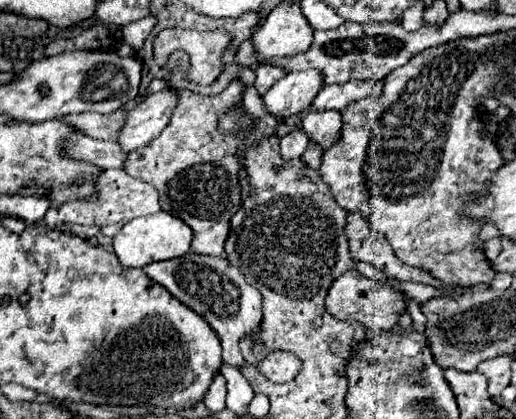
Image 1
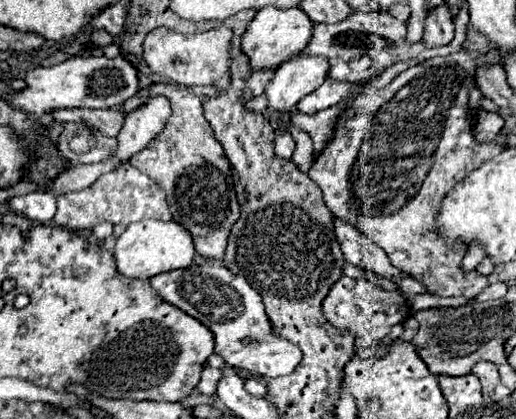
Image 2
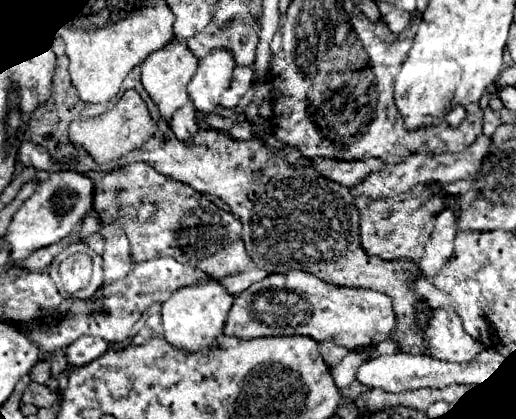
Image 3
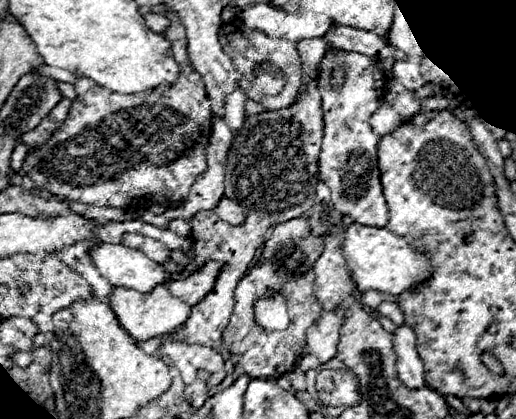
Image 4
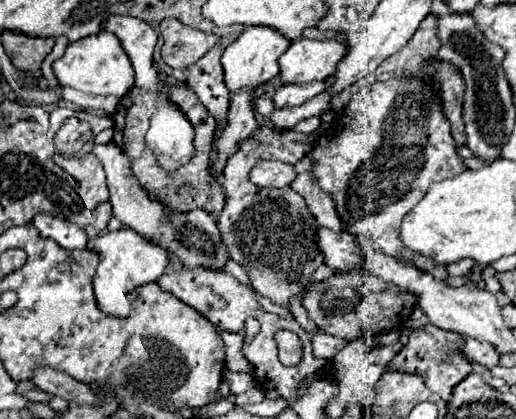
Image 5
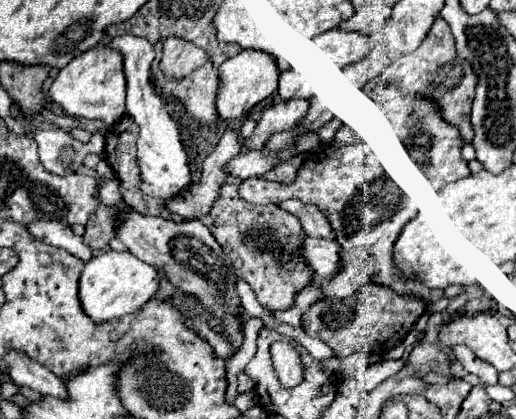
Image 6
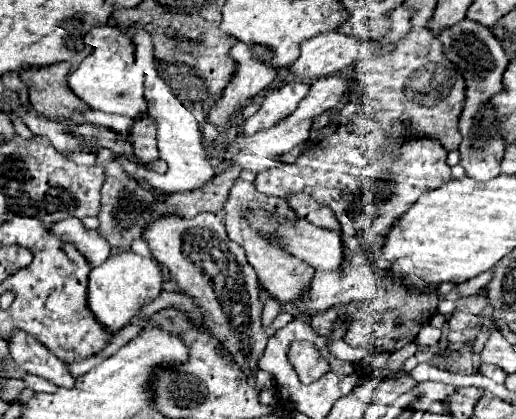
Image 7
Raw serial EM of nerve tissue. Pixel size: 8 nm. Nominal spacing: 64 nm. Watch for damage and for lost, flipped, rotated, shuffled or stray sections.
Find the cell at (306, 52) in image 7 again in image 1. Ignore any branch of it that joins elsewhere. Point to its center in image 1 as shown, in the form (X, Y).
(297, 90)

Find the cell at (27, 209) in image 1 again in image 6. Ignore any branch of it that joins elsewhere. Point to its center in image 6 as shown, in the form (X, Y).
(60, 234)

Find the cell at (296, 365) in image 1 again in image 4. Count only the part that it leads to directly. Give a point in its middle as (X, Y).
(347, 163)

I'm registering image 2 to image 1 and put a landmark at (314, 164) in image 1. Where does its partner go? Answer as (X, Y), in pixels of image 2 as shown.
(304, 170)

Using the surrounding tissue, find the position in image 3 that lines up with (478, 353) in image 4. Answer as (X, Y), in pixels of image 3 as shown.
(104, 417)

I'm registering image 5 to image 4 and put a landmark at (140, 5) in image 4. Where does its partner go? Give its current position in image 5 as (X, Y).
(487, 260)

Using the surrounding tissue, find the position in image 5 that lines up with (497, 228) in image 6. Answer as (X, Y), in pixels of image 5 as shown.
(484, 227)

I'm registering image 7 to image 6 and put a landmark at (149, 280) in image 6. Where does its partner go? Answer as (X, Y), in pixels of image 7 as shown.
(161, 278)

